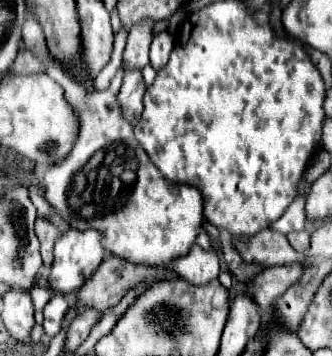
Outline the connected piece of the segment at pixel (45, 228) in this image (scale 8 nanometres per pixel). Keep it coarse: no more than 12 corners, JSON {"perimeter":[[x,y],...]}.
{"perimeter":[[37,217],[43,265],[53,263],[53,245],[63,235],[49,219]]}

